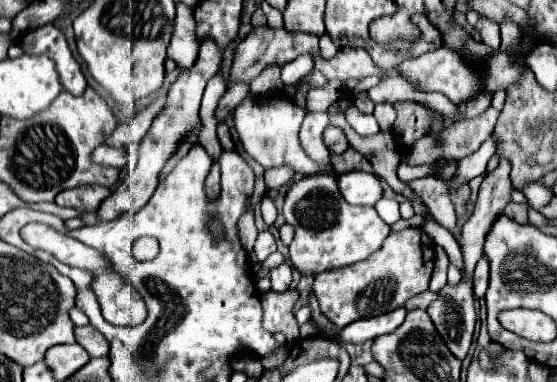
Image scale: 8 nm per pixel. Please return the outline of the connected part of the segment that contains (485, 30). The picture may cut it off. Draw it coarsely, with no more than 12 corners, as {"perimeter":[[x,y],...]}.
{"perimeter":[[479,21],[477,33],[487,47],[497,47],[499,25]]}

